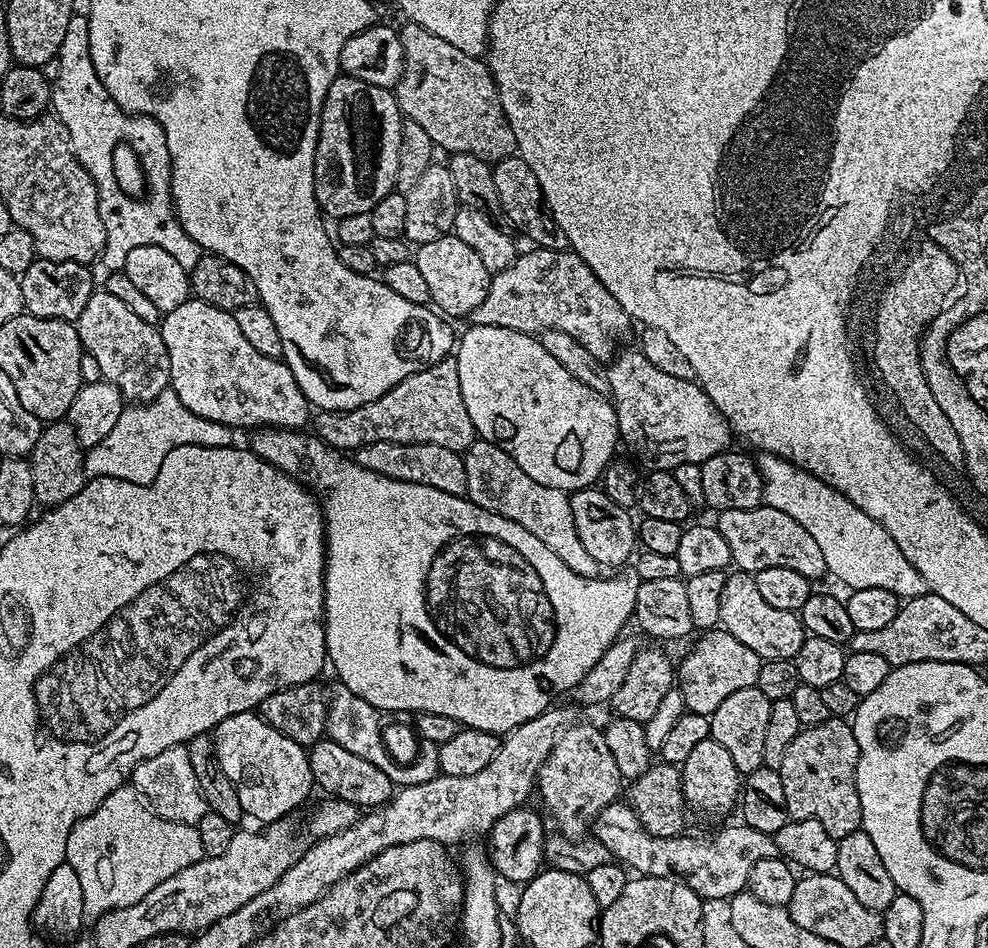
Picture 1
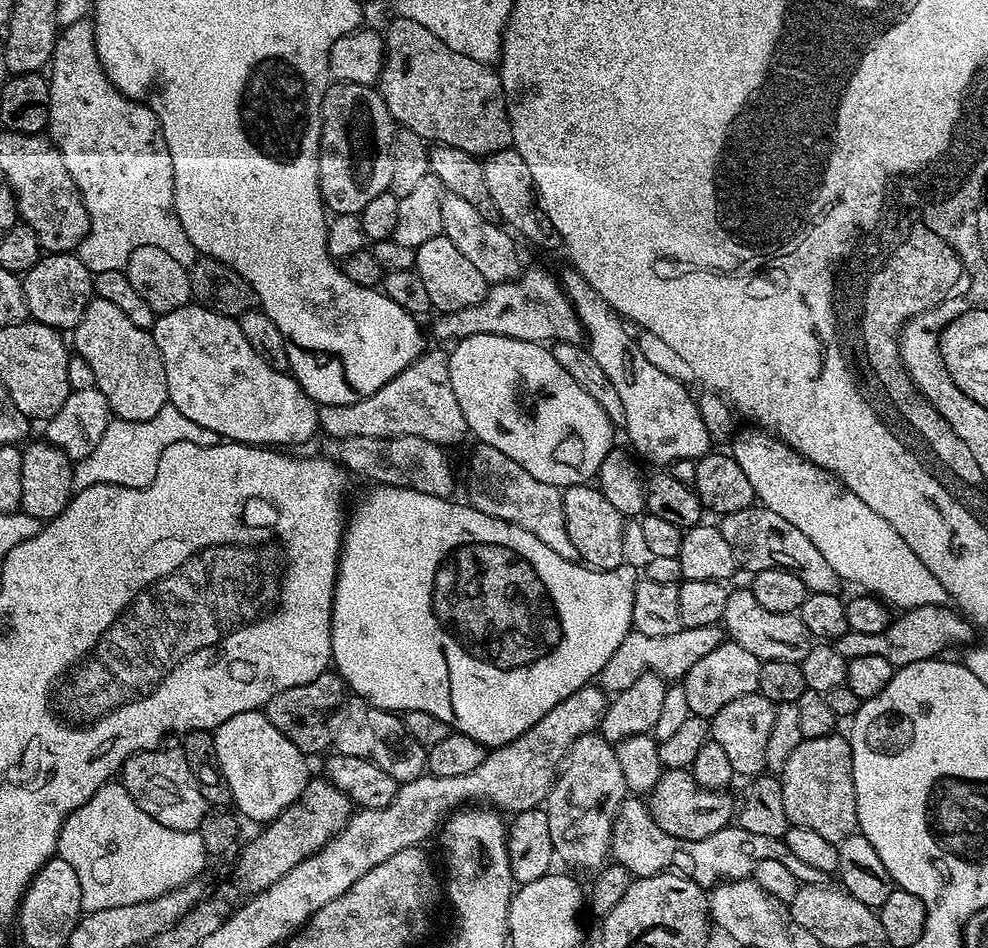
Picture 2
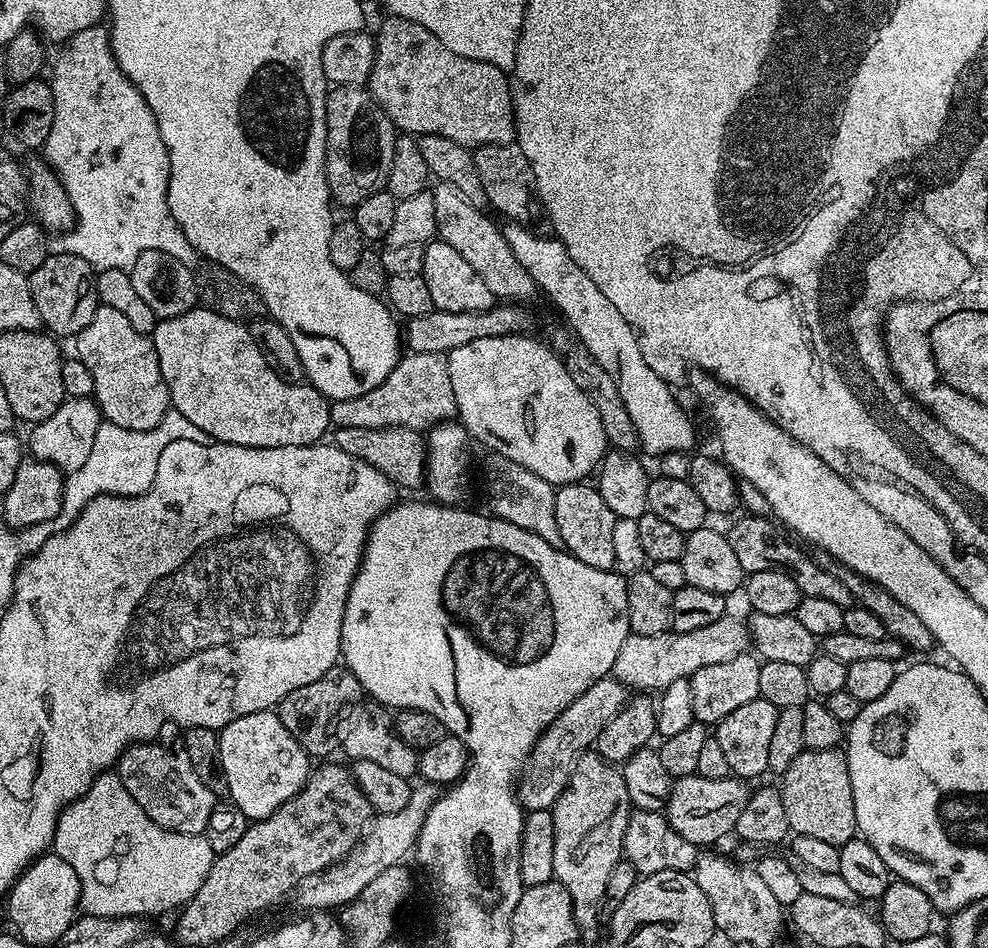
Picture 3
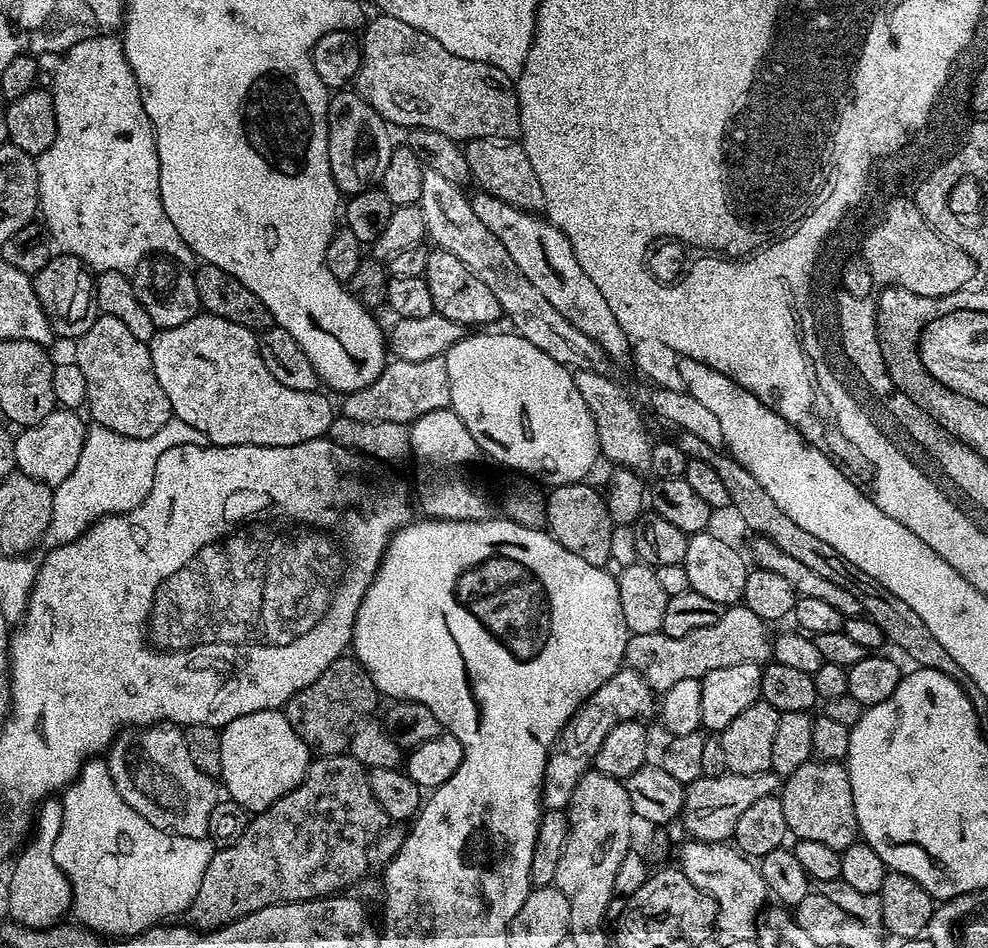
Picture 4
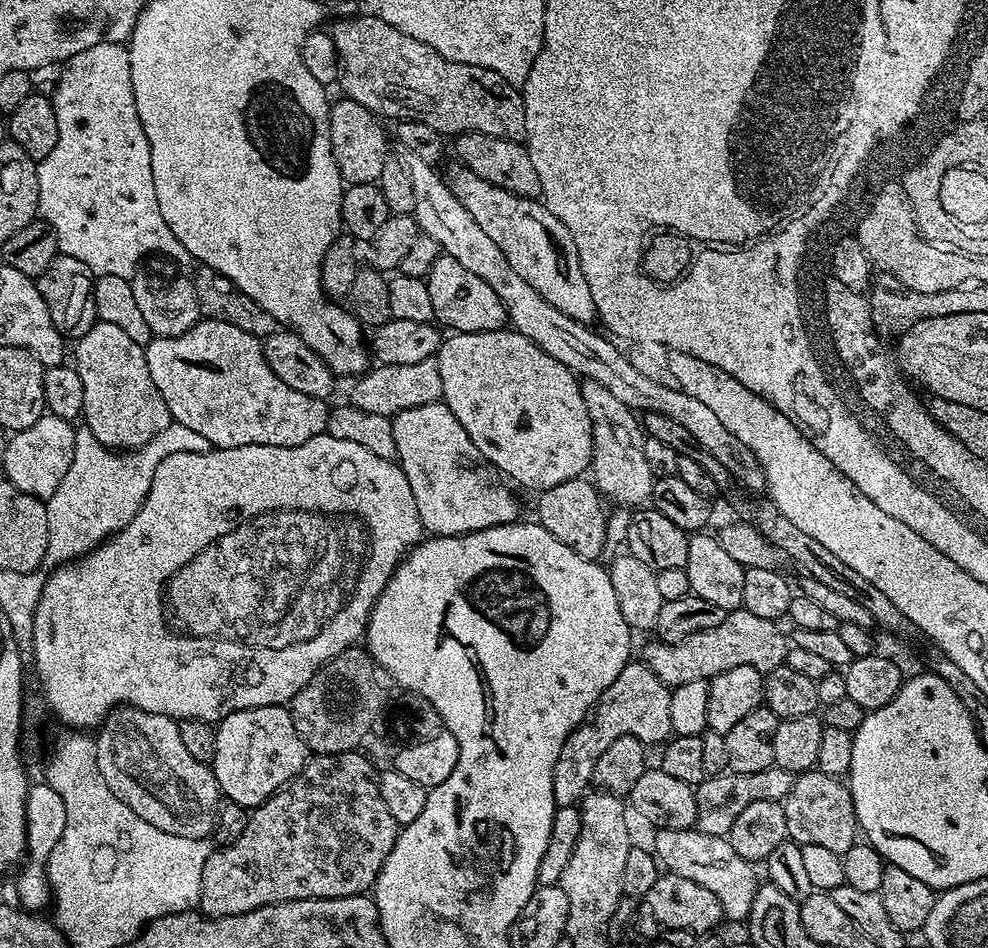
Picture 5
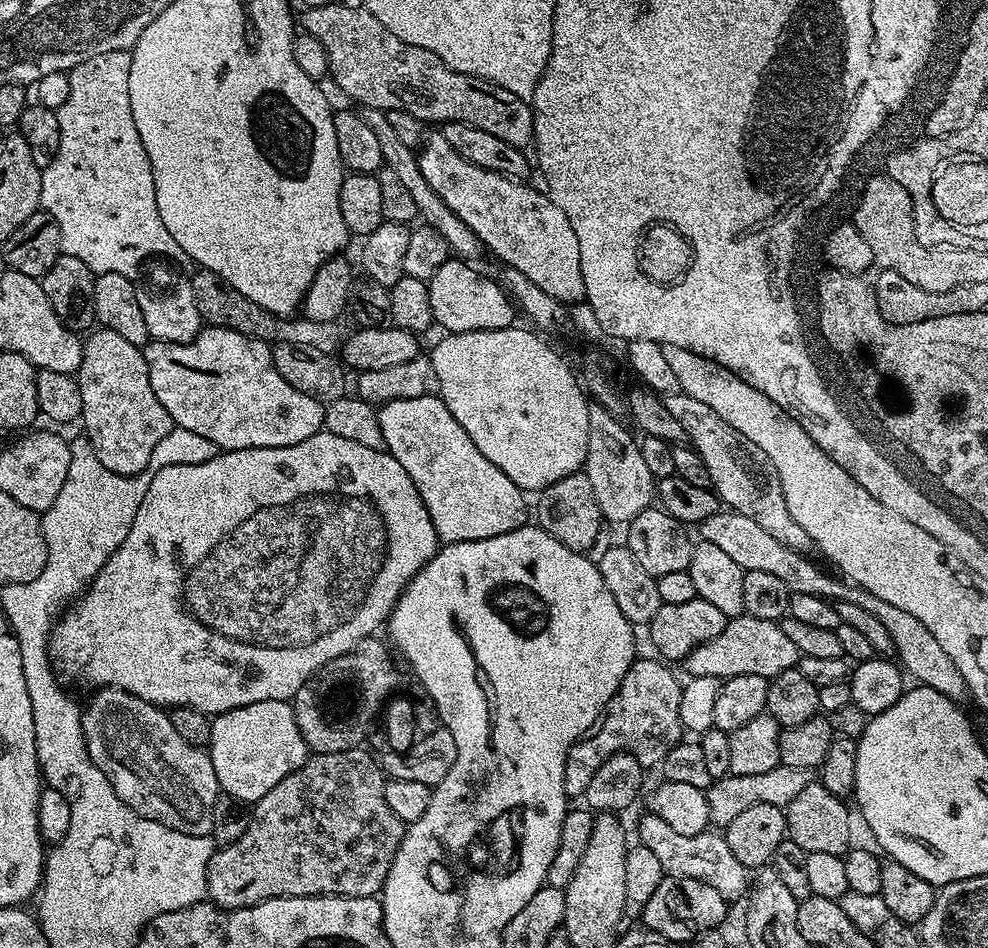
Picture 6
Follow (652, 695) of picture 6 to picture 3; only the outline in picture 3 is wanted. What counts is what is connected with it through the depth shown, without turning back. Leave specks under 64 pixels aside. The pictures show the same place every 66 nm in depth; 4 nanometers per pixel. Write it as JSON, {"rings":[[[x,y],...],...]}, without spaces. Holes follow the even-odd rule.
{"rings":[[[613,678],[599,680],[594,682],[594,686],[590,686],[590,690],[586,690],[586,694],[574,698],[574,702],[570,706],[566,706],[566,710],[562,710],[562,714],[558,714],[558,718],[554,718],[554,722],[540,735],[538,742],[532,748],[532,752],[528,756],[528,763],[524,765],[522,779],[518,784],[518,799],[525,813],[549,810],[556,803],[556,799],[570,782],[572,772],[576,768],[577,758],[595,745],[598,734],[602,734],[602,730],[606,730],[610,718],[614,718],[614,714],[618,714],[624,707],[626,703],[624,693],[626,693],[626,688],[619,681]]]}

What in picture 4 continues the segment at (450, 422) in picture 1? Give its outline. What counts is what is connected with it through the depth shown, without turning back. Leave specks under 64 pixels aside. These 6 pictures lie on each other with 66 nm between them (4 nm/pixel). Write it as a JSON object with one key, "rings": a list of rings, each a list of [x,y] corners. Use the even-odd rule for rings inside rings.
{"rings":[[[443,356],[426,358],[423,362],[393,359],[385,363],[382,374],[370,386],[356,388],[343,397],[342,415],[358,422],[398,422],[411,425],[430,411],[442,410],[450,405],[450,378],[446,374]]]}

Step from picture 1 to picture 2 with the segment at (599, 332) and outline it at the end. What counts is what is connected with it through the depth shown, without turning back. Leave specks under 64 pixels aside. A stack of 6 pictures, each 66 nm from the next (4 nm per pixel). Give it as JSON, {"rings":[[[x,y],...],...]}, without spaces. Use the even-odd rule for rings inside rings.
{"rings":[[[544,268],[521,271],[515,280],[491,285],[487,294],[474,306],[466,306],[466,310],[457,312],[441,312],[435,318],[432,332],[447,342],[465,340],[474,334],[498,334],[519,340],[574,344],[582,336],[580,320],[561,281]]]}

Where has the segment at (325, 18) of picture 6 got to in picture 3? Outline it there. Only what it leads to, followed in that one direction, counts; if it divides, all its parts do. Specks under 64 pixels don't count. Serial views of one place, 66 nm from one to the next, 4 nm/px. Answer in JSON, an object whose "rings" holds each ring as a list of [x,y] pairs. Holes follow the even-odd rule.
{"rings":[[[391,14],[385,17],[380,29],[374,32],[376,57],[366,87],[401,133],[450,138],[450,142],[458,142],[469,150],[515,141],[516,115],[512,109],[512,90],[509,77],[501,68],[490,66],[490,62],[462,58],[462,54],[446,50],[446,46],[442,46],[426,26],[418,26],[418,22]]]}

